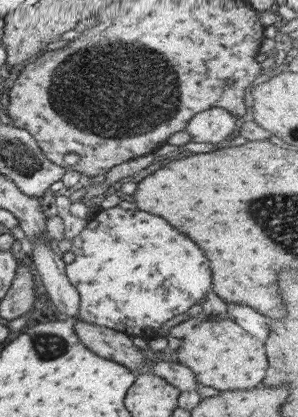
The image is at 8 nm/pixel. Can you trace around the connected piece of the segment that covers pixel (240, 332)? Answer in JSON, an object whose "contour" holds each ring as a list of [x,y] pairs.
{"contour":[[[197,318],[189,321],[191,332],[180,338],[178,350],[173,356],[178,364],[186,366],[194,373],[196,382],[213,387],[219,391],[228,389],[252,389],[261,381],[266,373],[266,351],[260,341],[248,335],[240,325],[232,321],[206,321]]]}

